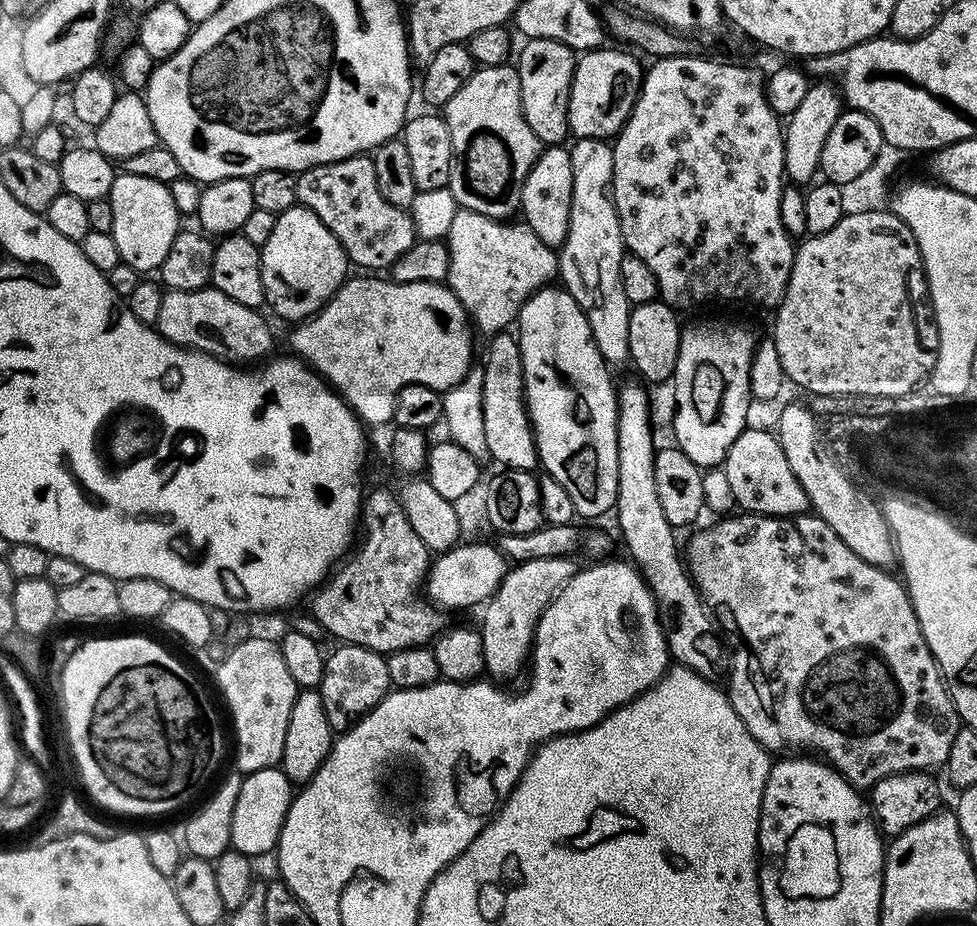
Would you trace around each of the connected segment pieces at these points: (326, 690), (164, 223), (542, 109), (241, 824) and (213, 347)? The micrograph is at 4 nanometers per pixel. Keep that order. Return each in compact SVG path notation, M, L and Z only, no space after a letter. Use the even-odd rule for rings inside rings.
M341 643L340 648L330 651L324 658L324 673L318 689L324 713L332 723L333 729L343 730L349 723L371 710L392 688L390 670L385 653L375 652L366 646Z
M124 172L117 175L116 187L110 199L114 210L111 234L118 246L121 261L134 266L138 273L155 273L162 266L162 258L166 258L170 245L182 228L182 217L174 206L174 198L170 198L168 185L154 182L154 178Z
M550 38L528 40L525 45L525 48L520 52L518 71L520 74L520 105L522 106L522 114L526 118L526 126L530 126L530 130L534 130L534 134L539 138L541 145L563 145L564 139L569 139L570 136L568 107L570 106L570 90L574 82L574 70L578 59L577 53L573 52L570 46L566 46L562 42L554 42Z
M280 767L254 770L241 779L238 802L234 802L234 818L230 822L231 847L243 856L257 858L273 851L294 799L294 785Z
M211 286L189 292L168 290L162 298L162 310L155 327L160 335L181 348L205 352L233 366L248 366L263 361L272 348L272 328L260 315L257 309L242 306L242 302L234 302L234 298Z

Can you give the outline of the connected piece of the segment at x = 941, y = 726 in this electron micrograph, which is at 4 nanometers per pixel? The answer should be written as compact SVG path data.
M740 514L736 521L730 519L732 518L717 519L717 524L712 524L689 538L686 567L723 639L730 645L732 685L726 688L726 695L738 718L742 718L746 730L750 730L752 737L763 748L767 748L769 753L815 754L819 759L831 764L837 772L841 772L848 779L848 783L861 790L871 790L880 779L888 775L905 772L931 773L934 768L943 769L948 762L950 742L954 742L958 727L956 707L952 705L952 696L948 692L940 667L936 664L934 654L930 646L926 646L926 638L922 634L912 600L908 597L908 590L903 583L897 577L895 580L891 571L858 558L858 554L854 554L854 550L850 550L850 546L846 546L846 542L842 542L842 538L838 538L838 534L834 534L834 530L830 530L830 526L826 526L826 522L818 515L801 514L781 518Z

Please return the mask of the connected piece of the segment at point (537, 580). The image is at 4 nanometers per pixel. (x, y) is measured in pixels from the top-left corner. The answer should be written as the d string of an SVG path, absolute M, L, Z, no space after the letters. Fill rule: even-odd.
M555 556L513 563L498 590L483 605L484 617L478 621L478 627L484 651L484 667L493 681L512 680L523 668L525 671L536 637L536 624L546 606L567 586L570 578L576 576L578 564L574 561L567 556Z

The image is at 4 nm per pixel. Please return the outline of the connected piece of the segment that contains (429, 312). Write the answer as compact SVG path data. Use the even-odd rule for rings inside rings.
M391 278L352 279L345 279L342 287L315 316L293 327L296 329L292 332L291 351L312 371L324 377L365 425L384 424L392 420L396 395L402 386L421 384L437 390L449 390L469 375L474 332L467 310L449 287L430 282L397 284Z

